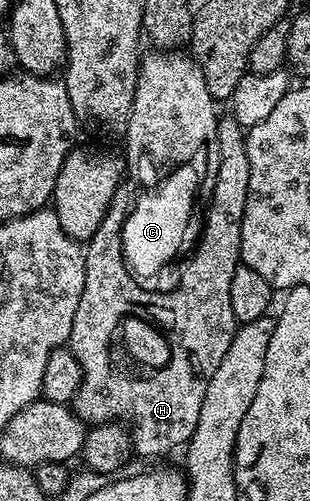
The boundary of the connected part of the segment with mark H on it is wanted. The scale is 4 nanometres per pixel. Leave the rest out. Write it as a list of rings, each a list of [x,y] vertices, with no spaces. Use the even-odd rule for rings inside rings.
[[[231,115],[225,116],[216,126],[215,144],[220,145],[220,162],[216,165],[216,182],[212,185],[212,202],[208,205],[208,214],[204,217],[204,230],[200,233],[200,246],[196,249],[196,254],[188,261],[188,266],[184,269],[184,274],[180,277],[180,286],[172,289],[169,293],[151,293],[148,289],[143,289],[141,282],[133,277],[132,270],[124,262],[124,248],[122,247],[122,231],[124,221],[128,217],[130,208],[129,202],[124,202],[123,188],[114,191],[113,198],[110,199],[109,206],[105,209],[105,217],[94,231],[91,238],[86,242],[86,252],[84,255],[84,270],[86,271],[86,283],[82,291],[82,299],[78,299],[78,311],[74,311],[74,327],[68,336],[68,345],[73,355],[80,364],[80,390],[76,392],[74,398],[74,412],[81,421],[85,423],[99,423],[101,421],[120,421],[132,417],[130,428],[132,430],[132,448],[137,454],[144,457],[160,457],[163,453],[168,453],[171,449],[187,446],[188,440],[194,435],[194,427],[198,427],[198,411],[202,411],[202,398],[206,396],[206,387],[210,383],[210,375],[222,363],[222,355],[230,351],[230,343],[234,339],[238,328],[238,322],[234,311],[230,311],[230,279],[234,279],[234,271],[240,266],[240,244],[242,243],[242,215],[246,211],[246,195],[250,187],[250,163],[246,159],[246,143],[244,138],[246,130],[242,128]]]

